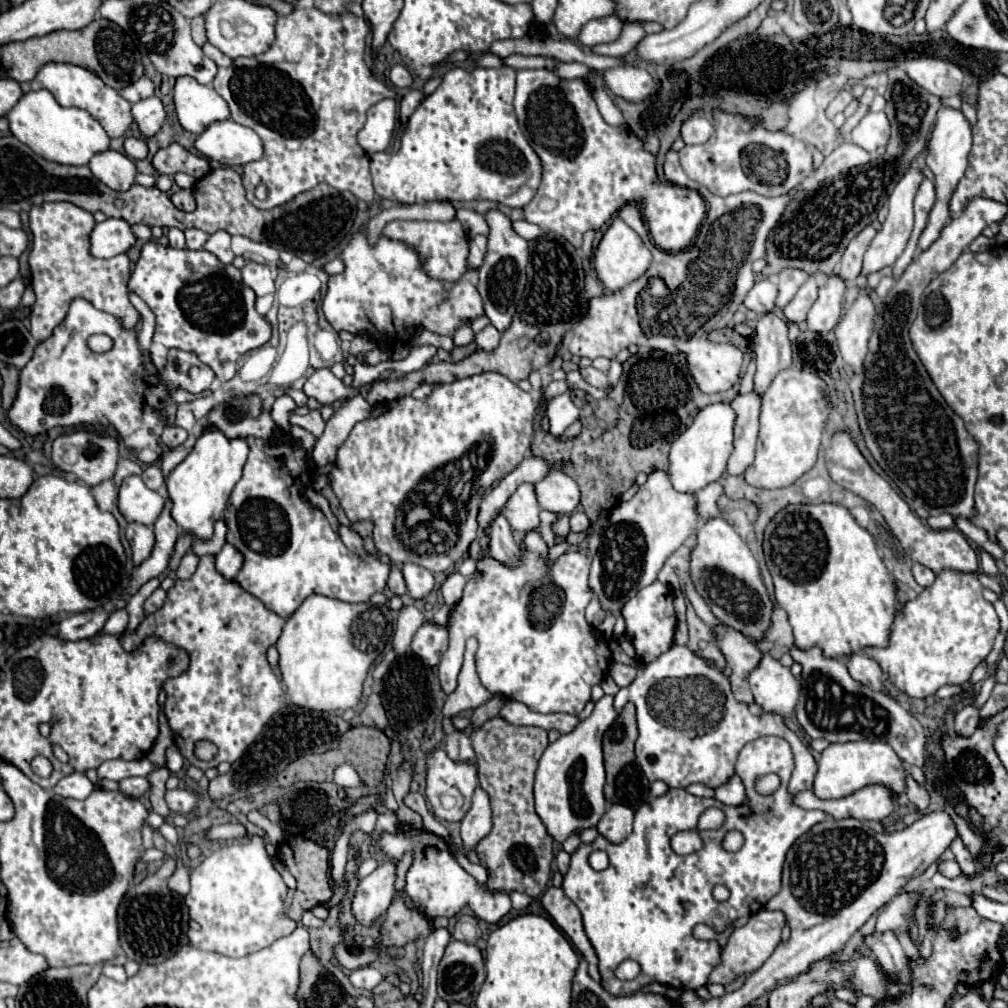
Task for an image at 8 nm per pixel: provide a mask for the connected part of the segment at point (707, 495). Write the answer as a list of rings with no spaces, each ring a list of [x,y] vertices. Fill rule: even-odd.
[[[718,482],[708,484],[706,488],[702,488],[702,492],[696,494],[698,500],[698,514],[706,520],[712,516],[722,516],[722,512],[716,508],[716,500],[722,496],[722,486]]]

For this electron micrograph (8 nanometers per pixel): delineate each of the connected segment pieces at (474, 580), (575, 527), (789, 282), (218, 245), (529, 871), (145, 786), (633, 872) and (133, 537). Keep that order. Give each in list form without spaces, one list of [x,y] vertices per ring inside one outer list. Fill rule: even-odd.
[[[530,530],[524,536],[524,558],[518,568],[506,568],[506,564],[498,564],[492,556],[484,556],[476,562],[476,576],[468,578],[462,600],[452,608],[450,620],[448,620],[448,634],[450,634],[450,648],[444,652],[438,674],[440,684],[446,694],[450,694],[456,688],[456,676],[462,668],[462,656],[466,648],[466,640],[470,636],[478,638],[478,650],[476,650],[476,670],[480,676],[480,682],[484,688],[488,688],[492,694],[502,694],[504,698],[524,702],[534,712],[566,712],[566,714],[580,714],[590,700],[592,686],[600,684],[610,668],[610,648],[608,642],[594,630],[592,624],[586,622],[584,610],[588,602],[592,600],[592,592],[588,586],[588,572],[590,572],[590,556],[570,550],[564,552],[552,566],[548,564],[548,558],[544,554],[538,558],[542,564],[542,570],[534,574],[534,554],[540,552],[540,532]]]
[[[582,510],[572,512],[572,514],[570,514],[570,528],[572,528],[572,532],[588,530],[588,528],[590,528],[590,520],[588,520],[588,516],[586,516]]]
[[[784,268],[778,274],[778,298],[776,298],[776,306],[784,308],[792,296],[796,294],[796,290],[804,284],[804,280],[808,278],[806,272],[802,272],[800,268]]]
[[[226,230],[214,232],[208,238],[208,242],[204,244],[204,250],[212,252],[214,256],[218,256],[218,260],[224,262],[224,264],[232,264],[232,260],[234,260],[234,254],[230,250],[230,234]]]
[[[496,716],[476,728],[470,738],[476,752],[480,788],[488,792],[490,806],[496,808],[490,834],[476,846],[480,864],[488,870],[488,886],[498,892],[518,890],[528,896],[538,896],[550,880],[550,864],[554,858],[554,838],[534,812],[534,772],[542,752],[550,744],[548,732],[542,728],[514,726]]]
[[[136,776],[136,778],[126,778],[120,782],[120,792],[124,792],[130,798],[140,798],[144,792],[150,790],[150,782],[144,776]]]
[[[762,736],[758,740],[752,740],[742,748],[736,770],[746,786],[746,800],[740,806],[726,806],[722,802],[716,802],[714,798],[698,798],[688,794],[684,788],[670,788],[666,794],[652,800],[652,804],[642,804],[636,810],[636,818],[633,822],[633,831],[622,844],[610,844],[604,836],[598,836],[590,844],[580,844],[576,852],[572,854],[572,862],[568,872],[564,874],[562,890],[564,894],[578,906],[582,918],[584,918],[584,930],[590,938],[598,960],[600,960],[600,974],[606,990],[616,996],[628,996],[634,994],[640,986],[650,982],[660,982],[664,986],[676,988],[676,990],[696,990],[706,984],[710,972],[718,966],[718,952],[720,944],[716,940],[702,942],[692,936],[692,926],[706,924],[714,932],[724,932],[736,918],[740,916],[752,916],[754,912],[762,910],[766,906],[766,900],[770,896],[778,894],[780,878],[782,878],[782,866],[788,848],[794,844],[794,840],[802,834],[806,834],[814,824],[828,818],[822,810],[804,810],[794,804],[794,796],[788,792],[788,780],[794,768],[792,750],[786,740],[778,736]],[[774,772],[780,776],[782,784],[772,796],[760,796],[754,792],[754,780],[762,774]],[[706,808],[720,808],[726,814],[726,822],[718,830],[706,830],[704,832],[704,848],[698,852],[692,852],[688,856],[678,856],[670,848],[670,838],[676,832],[692,830],[698,824],[700,814]],[[728,830],[740,830],[744,834],[744,846],[738,852],[726,852],[722,848],[722,836]],[[592,850],[604,850],[608,854],[608,868],[602,872],[596,872],[588,864],[588,856]],[[716,884],[722,884],[730,890],[730,898],[726,902],[716,902],[712,896],[712,890]],[[622,960],[636,960],[640,964],[640,974],[634,980],[618,980],[614,976],[614,970]]]
[[[128,524],[126,528],[126,540],[130,542],[130,550],[132,550],[132,560],[138,566],[142,560],[146,560],[152,552],[154,546],[154,530],[144,526],[144,524]]]

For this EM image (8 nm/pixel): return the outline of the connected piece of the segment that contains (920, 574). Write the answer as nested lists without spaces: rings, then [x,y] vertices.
[[[914,564],[914,566],[912,566],[912,574],[914,574],[914,580],[916,580],[920,586],[930,586],[930,584],[934,582],[934,578],[936,578],[936,574],[934,574],[930,568],[922,566],[922,564]]]

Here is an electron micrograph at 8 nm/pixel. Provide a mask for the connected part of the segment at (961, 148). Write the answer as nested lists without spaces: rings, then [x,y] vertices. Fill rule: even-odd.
[[[942,106],[936,114],[936,124],[934,124],[934,132],[930,136],[928,142],[928,152],[926,152],[926,166],[934,172],[934,184],[936,184],[936,204],[930,212],[930,220],[926,230],[920,236],[918,246],[922,250],[926,250],[938,236],[940,230],[944,226],[944,222],[950,218],[950,210],[948,210],[948,200],[952,190],[956,188],[958,180],[964,176],[964,170],[968,166],[968,152],[972,146],[972,124],[968,122],[968,118],[964,116],[962,110],[950,108],[950,106]]]

